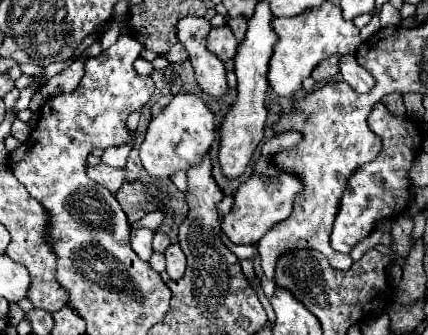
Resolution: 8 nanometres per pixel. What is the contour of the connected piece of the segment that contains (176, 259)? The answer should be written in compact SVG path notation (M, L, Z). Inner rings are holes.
M171 244L165 250L165 258L167 258L167 274L171 276L171 280L179 280L185 272L185 254L181 252L179 244Z

